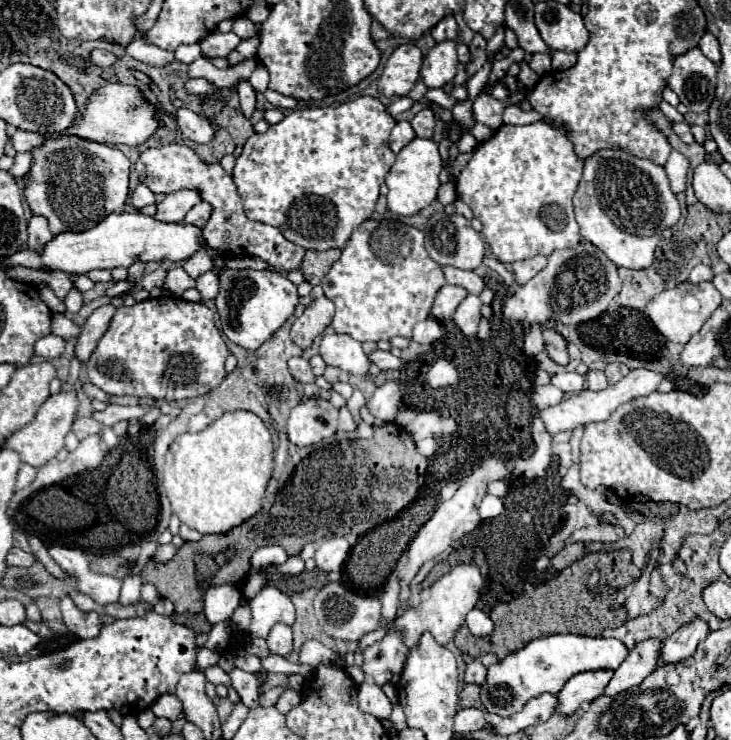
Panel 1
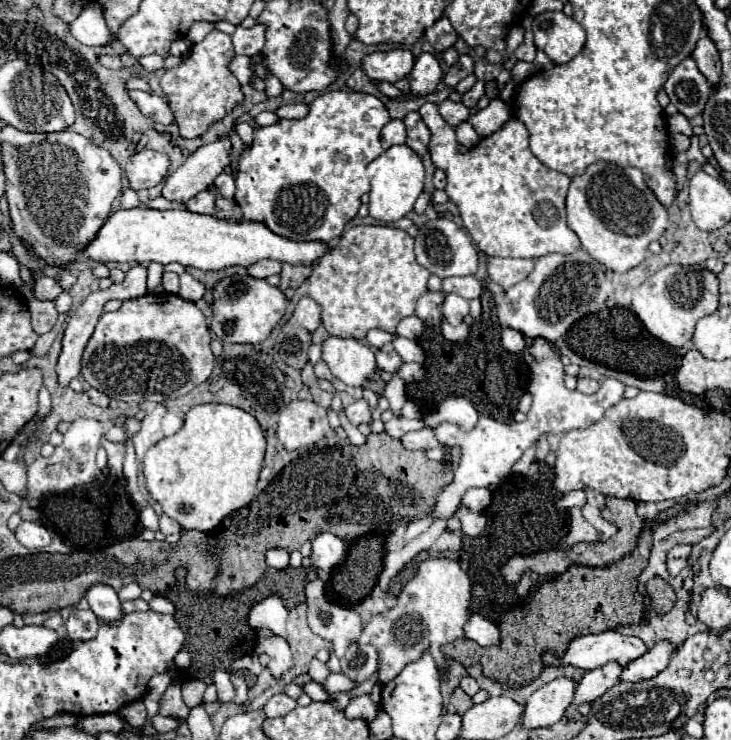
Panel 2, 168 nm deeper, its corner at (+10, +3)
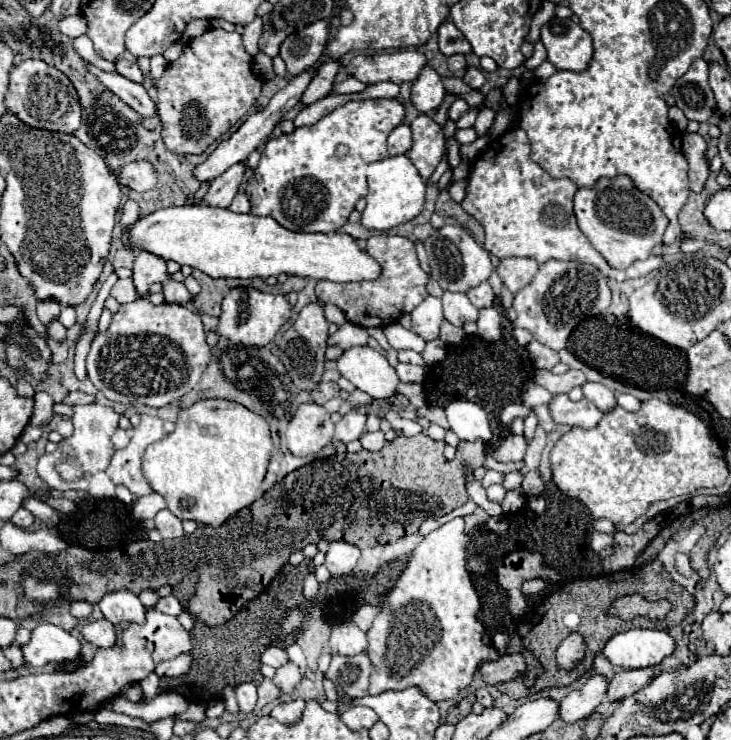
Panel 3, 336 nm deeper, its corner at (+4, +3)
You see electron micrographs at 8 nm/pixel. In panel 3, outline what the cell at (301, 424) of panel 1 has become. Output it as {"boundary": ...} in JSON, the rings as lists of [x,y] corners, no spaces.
{"boundary":[[[303,403],[287,425],[287,447],[299,457],[317,453],[331,443],[333,431],[335,425],[325,407],[317,403]]]}

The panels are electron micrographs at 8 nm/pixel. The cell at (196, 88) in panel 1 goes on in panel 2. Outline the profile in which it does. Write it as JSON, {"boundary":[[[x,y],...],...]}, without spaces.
{"boundary":[[[213,29],[201,43],[191,47],[191,53],[183,59],[181,65],[171,67],[161,77],[161,89],[167,97],[167,103],[175,115],[175,125],[183,139],[193,139],[203,135],[215,121],[221,121],[233,111],[235,105],[243,101],[241,83],[229,71],[229,61],[235,57],[231,37]]]}

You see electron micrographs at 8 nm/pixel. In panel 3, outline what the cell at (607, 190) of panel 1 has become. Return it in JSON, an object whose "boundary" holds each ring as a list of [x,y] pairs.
{"boundary":[[[617,175],[613,179],[599,179],[593,187],[581,187],[575,193],[575,217],[583,235],[603,255],[613,269],[627,269],[639,259],[647,259],[651,249],[663,241],[667,217],[659,205],[639,191],[631,177]]]}

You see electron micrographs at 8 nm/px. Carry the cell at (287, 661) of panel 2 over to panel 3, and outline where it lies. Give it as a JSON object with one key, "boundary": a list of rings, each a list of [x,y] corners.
{"boundary":[[[293,661],[281,665],[273,677],[273,683],[281,689],[281,693],[291,693],[299,681],[301,681],[301,671]]]}

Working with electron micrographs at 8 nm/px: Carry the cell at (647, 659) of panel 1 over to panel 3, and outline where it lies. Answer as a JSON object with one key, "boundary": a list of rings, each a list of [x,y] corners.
{"boundary":[[[605,675],[589,677],[581,689],[569,693],[561,701],[559,717],[563,721],[579,721],[583,717],[589,717],[593,709],[607,697],[607,687],[609,687],[609,679]]]}

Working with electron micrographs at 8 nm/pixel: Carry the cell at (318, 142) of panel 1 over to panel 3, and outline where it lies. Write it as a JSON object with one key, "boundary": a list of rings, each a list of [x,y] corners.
{"boundary":[[[361,99],[347,101],[333,109],[329,115],[319,119],[315,125],[297,127],[289,135],[269,139],[257,169],[245,187],[251,201],[253,215],[269,215],[289,231],[301,233],[333,233],[339,231],[347,221],[355,203],[367,195],[367,165],[389,157],[387,137],[403,121],[405,109],[399,99]]]}

